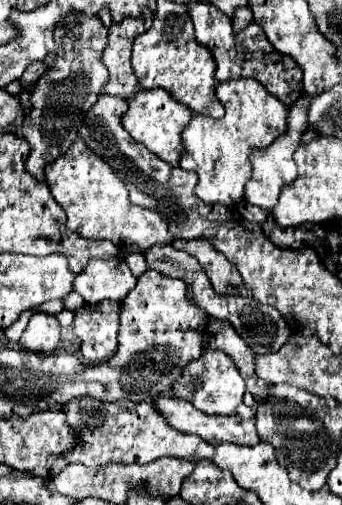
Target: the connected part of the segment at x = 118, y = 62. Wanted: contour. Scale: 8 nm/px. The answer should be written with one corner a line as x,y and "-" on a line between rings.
112,22
112,26
108,28
108,46
104,48
104,56
102,62
108,68
110,80
104,86
104,94
110,96
122,96
128,98
130,92
134,90
134,86
138,84
132,66
130,66
130,50
132,50
132,38
134,34
138,34
140,28
136,26
126,26
126,22

